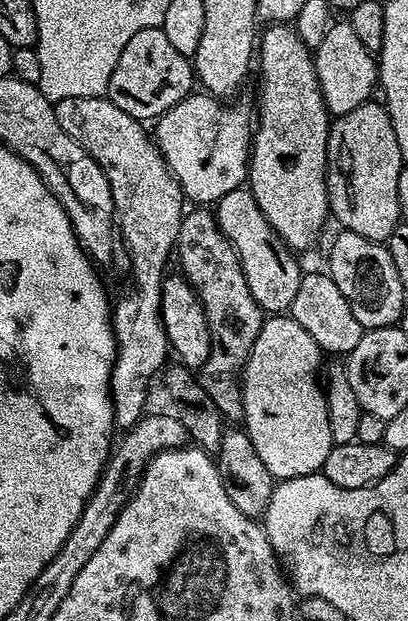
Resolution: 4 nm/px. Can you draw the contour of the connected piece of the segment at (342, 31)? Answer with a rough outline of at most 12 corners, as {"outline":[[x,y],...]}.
{"outline":[[350,23],[312,51],[331,116],[371,102],[378,64]]}

